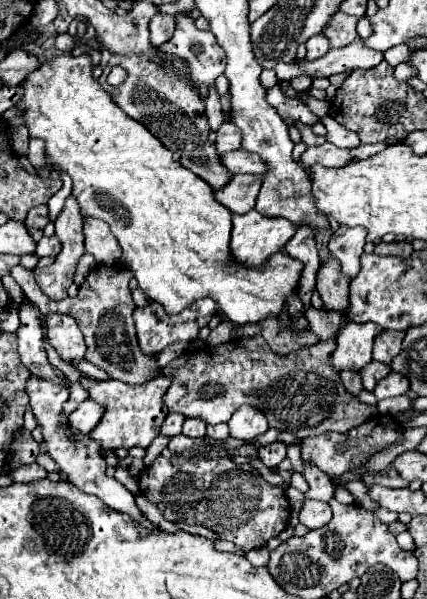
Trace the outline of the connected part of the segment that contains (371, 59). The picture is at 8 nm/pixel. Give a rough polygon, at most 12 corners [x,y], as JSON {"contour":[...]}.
{"contour":[[354,41],[314,61],[278,63],[280,81],[370,69],[382,53]]}

